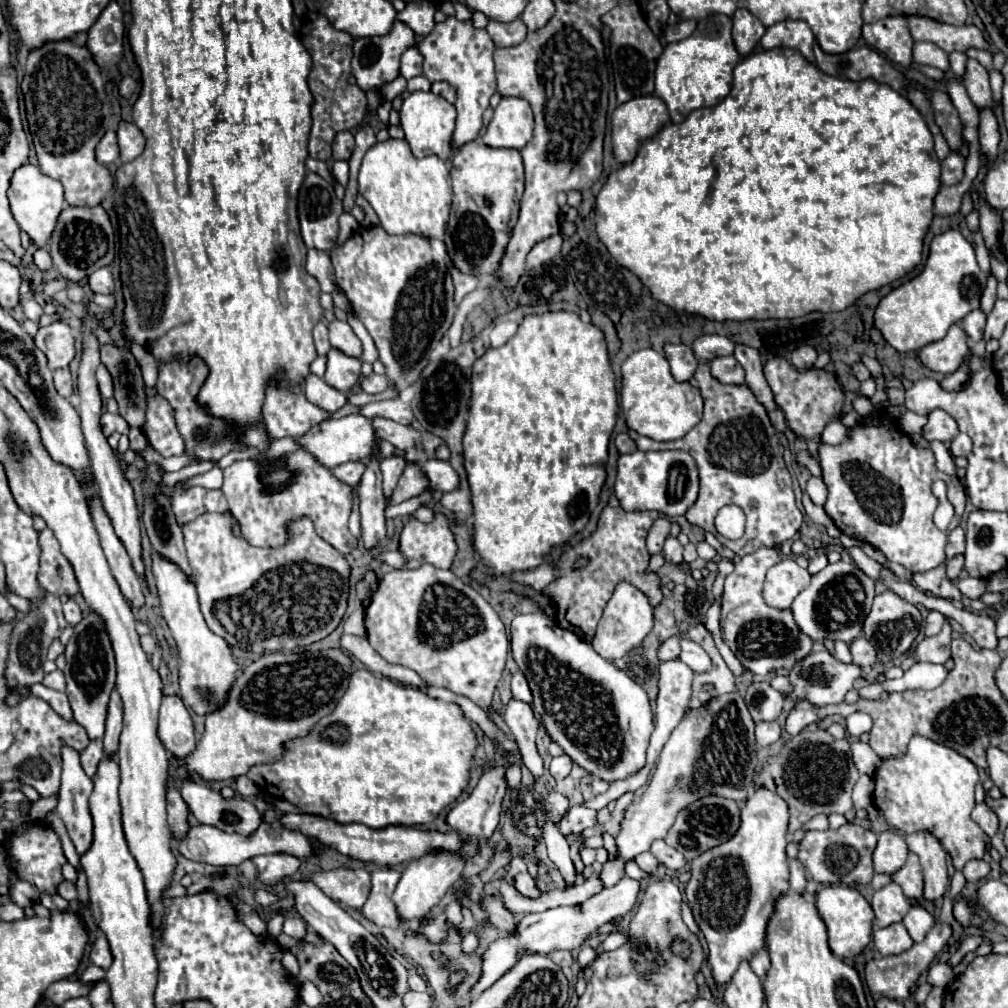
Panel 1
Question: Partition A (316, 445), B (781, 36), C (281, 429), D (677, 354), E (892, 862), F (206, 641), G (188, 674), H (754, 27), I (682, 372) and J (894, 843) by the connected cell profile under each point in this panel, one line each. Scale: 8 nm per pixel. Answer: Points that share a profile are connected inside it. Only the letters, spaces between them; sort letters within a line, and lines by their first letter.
A
B
C
D I
E J
F G
H

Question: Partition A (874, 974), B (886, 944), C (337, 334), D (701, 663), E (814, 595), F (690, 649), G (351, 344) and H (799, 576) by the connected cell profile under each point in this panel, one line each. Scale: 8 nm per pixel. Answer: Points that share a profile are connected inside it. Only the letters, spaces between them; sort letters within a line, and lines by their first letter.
A
B
C G
D F
E
H

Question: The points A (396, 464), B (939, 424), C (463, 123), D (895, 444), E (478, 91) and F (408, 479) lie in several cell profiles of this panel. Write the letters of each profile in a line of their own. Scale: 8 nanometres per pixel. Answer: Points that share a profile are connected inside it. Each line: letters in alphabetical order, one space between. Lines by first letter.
A
B
C E
D
F

